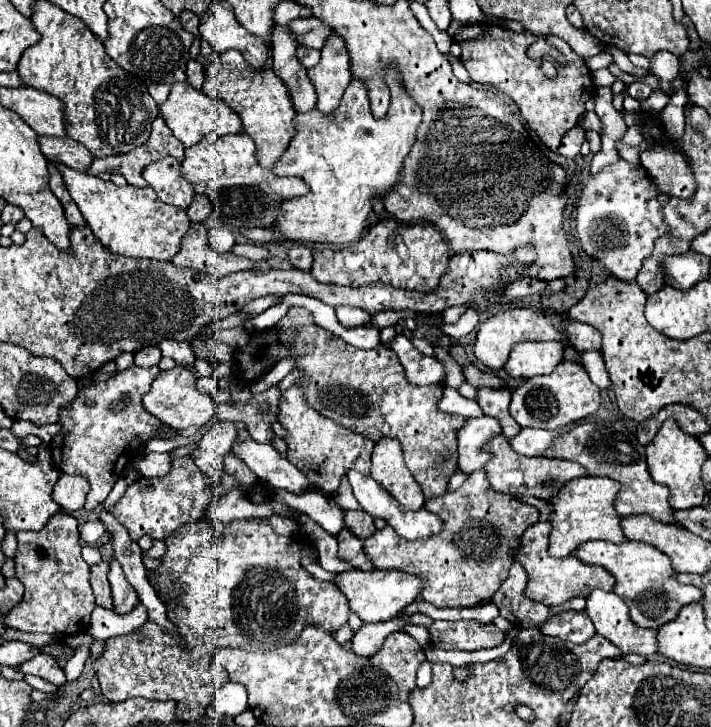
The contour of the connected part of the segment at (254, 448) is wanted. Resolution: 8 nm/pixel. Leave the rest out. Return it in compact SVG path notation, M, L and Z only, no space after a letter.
M252 439L242 441L234 447L234 453L266 483L276 489L286 489L294 495L302 495L308 491L308 477L298 471L288 459L280 457L280 453L266 443L256 443Z

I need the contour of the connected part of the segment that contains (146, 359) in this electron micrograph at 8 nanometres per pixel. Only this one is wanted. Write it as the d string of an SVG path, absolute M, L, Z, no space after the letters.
M146 347L146 349L140 349L136 351L134 355L134 363L140 365L140 367L152 367L152 365L158 365L162 359L162 353L158 347Z

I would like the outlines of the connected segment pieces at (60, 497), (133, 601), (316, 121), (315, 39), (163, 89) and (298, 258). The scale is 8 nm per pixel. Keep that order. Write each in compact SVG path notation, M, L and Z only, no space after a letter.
M62 475L54 487L54 501L62 505L66 513L74 513L84 507L84 499L88 495L88 479L82 475Z
M112 555L112 561L110 561L110 573L108 573L108 581L110 581L110 585L112 585L112 597L114 597L114 611L116 613L128 613L128 611L132 611L136 605L138 605L138 593L134 591L134 587L130 587L130 583L128 583L128 579L122 575L122 567L120 567L120 563L118 563L118 559L114 559L114 555Z
M394 65L384 67L384 81L390 87L392 99L388 115L382 119L374 119L368 87L360 79L352 79L334 113L322 115L314 109L296 115L296 135L292 137L286 155L280 157L272 171L278 175L302 177L310 187L310 195L282 203L284 215L274 223L274 229L286 239L340 245L354 243L368 225L374 197L384 199L398 183L404 159L416 141L422 107L406 95Z
M306 17L306 19L296 19L290 25L290 31L294 31L294 37L298 39L300 45L306 47L314 47L314 49L322 49L326 39L334 33L330 31L330 27L326 27L326 23L322 23L322 19L318 17Z
M166 83L164 85L150 85L148 93L154 97L154 101L158 105L162 105L168 99L168 95L170 95L170 85L166 85Z
M292 245L290 247L290 263L296 267L296 269L302 269L302 271L308 271L310 265L312 265L312 251L306 247L306 245Z

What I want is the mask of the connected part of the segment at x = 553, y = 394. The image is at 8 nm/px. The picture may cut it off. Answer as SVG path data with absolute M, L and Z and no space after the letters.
M562 361L550 375L530 377L524 385L512 391L510 413L520 427L562 429L578 419L594 413L600 405L600 389L590 381L582 365Z

